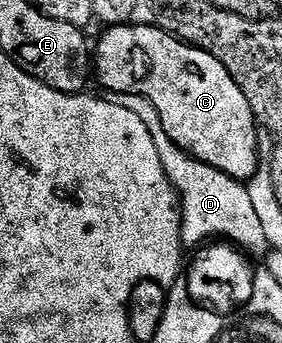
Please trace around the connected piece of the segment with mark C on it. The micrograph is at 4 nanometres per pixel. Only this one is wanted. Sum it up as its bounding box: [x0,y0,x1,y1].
[96,22,260,182]

